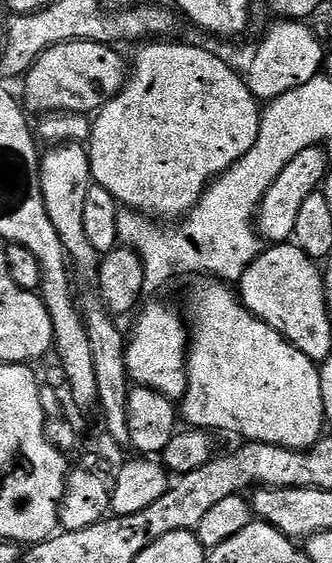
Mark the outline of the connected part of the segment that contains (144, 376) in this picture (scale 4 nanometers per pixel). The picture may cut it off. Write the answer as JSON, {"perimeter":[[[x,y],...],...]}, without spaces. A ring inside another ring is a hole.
{"perimeter":[[[164,303],[143,304],[142,310],[135,316],[136,324],[132,327],[132,335],[127,336],[126,365],[128,378],[137,387],[149,387],[162,393],[173,401],[183,400],[188,392],[188,348],[190,346],[190,331],[186,319],[172,307]]]}

